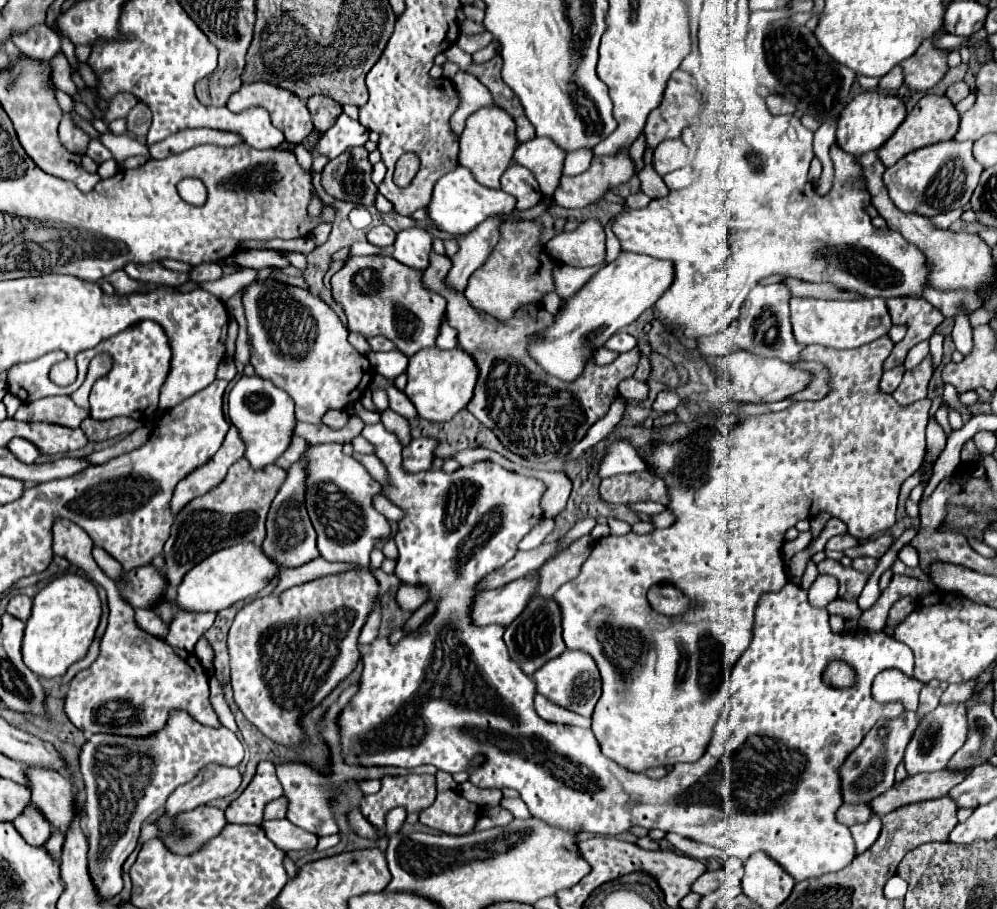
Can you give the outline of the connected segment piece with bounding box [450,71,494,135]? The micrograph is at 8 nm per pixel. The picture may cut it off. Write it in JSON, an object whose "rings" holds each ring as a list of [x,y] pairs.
{"rings":[[[458,71],[454,75],[454,85],[456,85],[456,91],[460,93],[460,109],[458,113],[454,113],[452,117],[452,129],[456,135],[462,133],[464,129],[464,121],[468,115],[472,115],[474,111],[478,111],[480,107],[486,107],[486,105],[494,105],[492,101],[492,95],[490,91],[470,73],[464,73],[464,71]]]}

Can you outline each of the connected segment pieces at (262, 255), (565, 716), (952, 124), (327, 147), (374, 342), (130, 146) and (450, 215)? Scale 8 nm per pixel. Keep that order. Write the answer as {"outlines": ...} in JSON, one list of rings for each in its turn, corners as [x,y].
{"outlines":[[[[240,250],[236,254],[236,263],[240,267],[254,267],[254,269],[262,269],[262,267],[286,267],[288,261],[284,256],[286,250]]],[[[536,693],[534,697],[534,707],[538,711],[538,715],[550,723],[562,723],[562,725],[578,725],[578,727],[590,727],[592,719],[590,717],[580,717],[578,713],[572,713],[568,709],[558,707],[556,703],[548,701],[544,695]]],[[[926,95],[922,97],[914,109],[906,115],[904,125],[900,125],[898,133],[892,135],[892,141],[888,141],[888,145],[884,145],[884,149],[878,149],[880,161],[886,167],[892,167],[900,157],[904,157],[910,151],[916,151],[920,147],[926,147],[930,143],[942,143],[942,141],[950,141],[954,139],[956,131],[960,125],[960,113],[956,111],[954,103],[948,101],[948,97],[938,97],[938,95]]],[[[342,113],[336,123],[322,133],[320,141],[310,149],[314,157],[326,155],[328,159],[338,157],[348,147],[364,145],[368,141],[368,129],[364,129],[358,121],[352,121],[346,113]]],[[[382,335],[370,337],[368,343],[370,343],[372,351],[392,351],[392,349],[396,349],[396,345],[392,345],[392,341],[388,341],[388,339],[382,337]]],[[[104,133],[104,135],[100,135],[98,139],[102,141],[102,145],[106,145],[106,147],[112,151],[112,155],[114,155],[116,161],[120,161],[122,157],[126,159],[128,155],[144,155],[147,160],[152,159],[148,147],[146,147],[144,143],[138,143],[136,139],[132,139],[132,137],[128,137],[128,135],[118,135],[118,137],[116,137],[116,135]]],[[[458,165],[456,169],[452,169],[452,173],[446,173],[436,181],[432,201],[428,203],[428,217],[436,221],[436,225],[446,233],[468,233],[486,217],[494,213],[510,213],[514,207],[516,207],[516,199],[512,195],[500,189],[490,189],[480,185],[472,177],[472,171]]]]}

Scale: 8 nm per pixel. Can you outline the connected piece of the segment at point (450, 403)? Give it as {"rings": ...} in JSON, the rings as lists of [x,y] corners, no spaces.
{"rings":[[[430,347],[410,357],[406,373],[408,373],[408,383],[404,393],[418,409],[418,415],[426,421],[438,423],[438,421],[450,421],[460,409],[468,405],[468,401],[472,399],[476,377],[478,377],[478,367],[474,359],[458,347],[452,351]]]}

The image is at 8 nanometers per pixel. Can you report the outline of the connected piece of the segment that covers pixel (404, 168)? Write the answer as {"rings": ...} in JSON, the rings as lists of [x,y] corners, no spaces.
{"rings":[[[414,153],[403,155],[395,167],[395,178],[397,185],[406,187],[414,178],[420,167],[420,161]]]}

